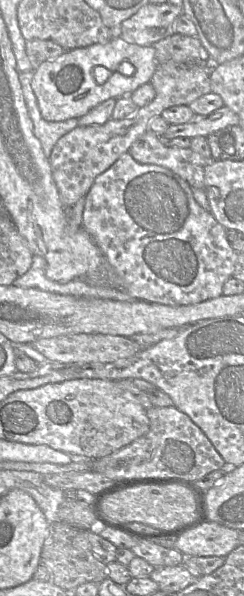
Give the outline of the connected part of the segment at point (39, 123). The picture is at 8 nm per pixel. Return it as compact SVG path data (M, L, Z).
M33 71L19 73L19 81L26 102L29 116L33 123L33 132L39 139L45 155L49 158L52 149L59 138L67 134L78 124L78 118L70 118L65 121L46 121L42 118L31 82Z

